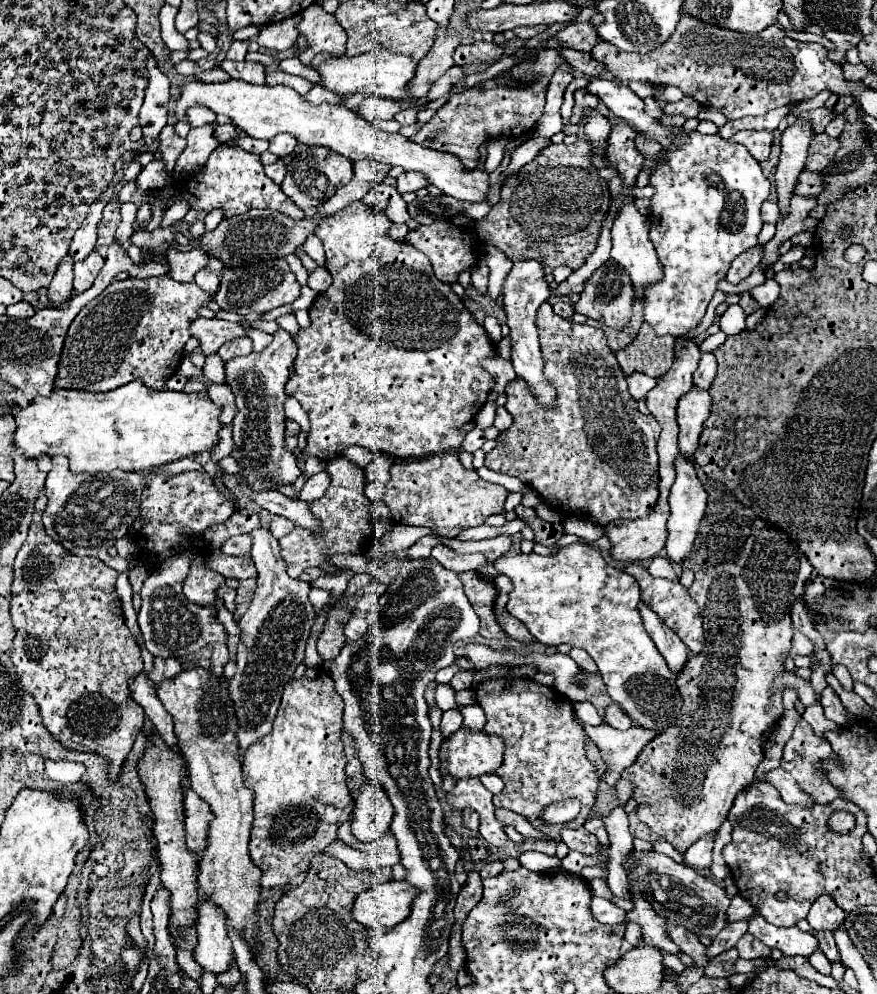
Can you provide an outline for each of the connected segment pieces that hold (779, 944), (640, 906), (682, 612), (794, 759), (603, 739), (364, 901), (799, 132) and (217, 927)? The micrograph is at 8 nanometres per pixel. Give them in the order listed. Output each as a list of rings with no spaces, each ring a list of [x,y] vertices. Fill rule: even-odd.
[[[759,913],[749,917],[749,933],[763,941],[767,947],[781,949],[783,955],[809,957],[819,947],[811,933],[805,933],[799,927],[775,927],[761,919]]]
[[[631,893],[633,895],[633,903],[635,903],[635,909],[627,913],[627,919],[625,921],[635,921],[641,925],[643,929],[643,939],[647,945],[651,947],[657,947],[657,949],[663,949],[667,953],[679,953],[677,945],[667,937],[665,933],[665,919],[659,917],[651,903],[639,895],[639,893]]]
[[[625,565],[625,571],[631,573],[639,581],[641,601],[645,601],[665,621],[665,625],[669,625],[681,637],[681,641],[687,645],[689,651],[699,653],[703,649],[703,621],[699,617],[699,609],[695,601],[689,597],[685,587],[681,583],[671,583],[667,579],[655,579],[647,573],[647,569],[639,565]]]
[[[799,721],[795,731],[793,731],[793,737],[789,739],[789,743],[783,747],[783,759],[781,759],[781,767],[785,771],[789,771],[793,775],[793,779],[797,781],[797,785],[803,789],[803,791],[809,791],[809,795],[813,795],[813,801],[815,803],[831,803],[833,799],[837,799],[841,795],[841,789],[833,787],[827,779],[827,775],[821,771],[821,761],[825,759],[835,759],[835,753],[829,745],[827,739],[823,737],[817,737],[813,733],[813,729],[809,727],[807,721]]]
[[[578,717],[577,719],[601,751],[601,757],[607,765],[603,773],[603,781],[609,787],[615,787],[615,783],[621,777],[621,771],[633,765],[637,755],[643,751],[643,747],[657,735],[655,731],[647,731],[641,727],[631,727],[627,731],[617,731],[607,723],[601,723],[599,727],[591,727]]]
[[[389,881],[361,891],[353,903],[353,921],[367,929],[393,927],[407,919],[415,889],[405,881]]]
[[[795,119],[795,123],[787,127],[781,135],[781,157],[775,171],[775,185],[779,195],[777,205],[781,207],[781,217],[785,217],[789,199],[793,195],[791,191],[797,183],[797,175],[805,167],[805,157],[811,137],[813,131],[809,131],[809,123],[805,123],[805,119]]]
[[[199,891],[199,903],[197,903],[197,937],[199,945],[193,953],[195,961],[211,973],[227,971],[233,959],[231,941],[225,931],[225,913],[221,913],[221,907],[217,907],[203,891]]]

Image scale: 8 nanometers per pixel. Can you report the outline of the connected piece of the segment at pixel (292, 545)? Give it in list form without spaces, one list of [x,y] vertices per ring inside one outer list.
[[[337,457],[333,461],[327,461],[327,469],[331,475],[331,485],[325,491],[325,495],[317,501],[309,501],[309,509],[315,515],[315,519],[321,523],[321,533],[303,531],[301,525],[295,525],[295,529],[281,538],[283,559],[287,563],[287,573],[293,579],[299,579],[299,575],[311,567],[319,567],[327,573],[339,573],[339,567],[333,567],[331,557],[333,555],[345,555],[345,553],[361,553],[369,547],[369,541],[373,539],[373,519],[369,515],[371,501],[365,495],[365,473],[355,463],[351,463],[345,457]]]

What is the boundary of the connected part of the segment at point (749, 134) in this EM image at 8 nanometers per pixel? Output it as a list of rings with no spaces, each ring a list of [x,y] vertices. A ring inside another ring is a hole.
[[[737,131],[731,141],[745,145],[747,151],[761,163],[769,157],[773,135],[769,131]]]

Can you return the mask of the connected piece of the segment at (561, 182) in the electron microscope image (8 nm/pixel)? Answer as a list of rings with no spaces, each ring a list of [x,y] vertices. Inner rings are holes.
[[[579,139],[573,145],[549,145],[517,175],[501,187],[501,199],[491,207],[483,221],[475,223],[483,243],[497,247],[509,261],[537,259],[543,265],[567,265],[573,271],[585,265],[585,259],[597,247],[601,223],[609,209],[609,191],[587,159],[589,143]],[[535,207],[537,211],[531,211]]]

